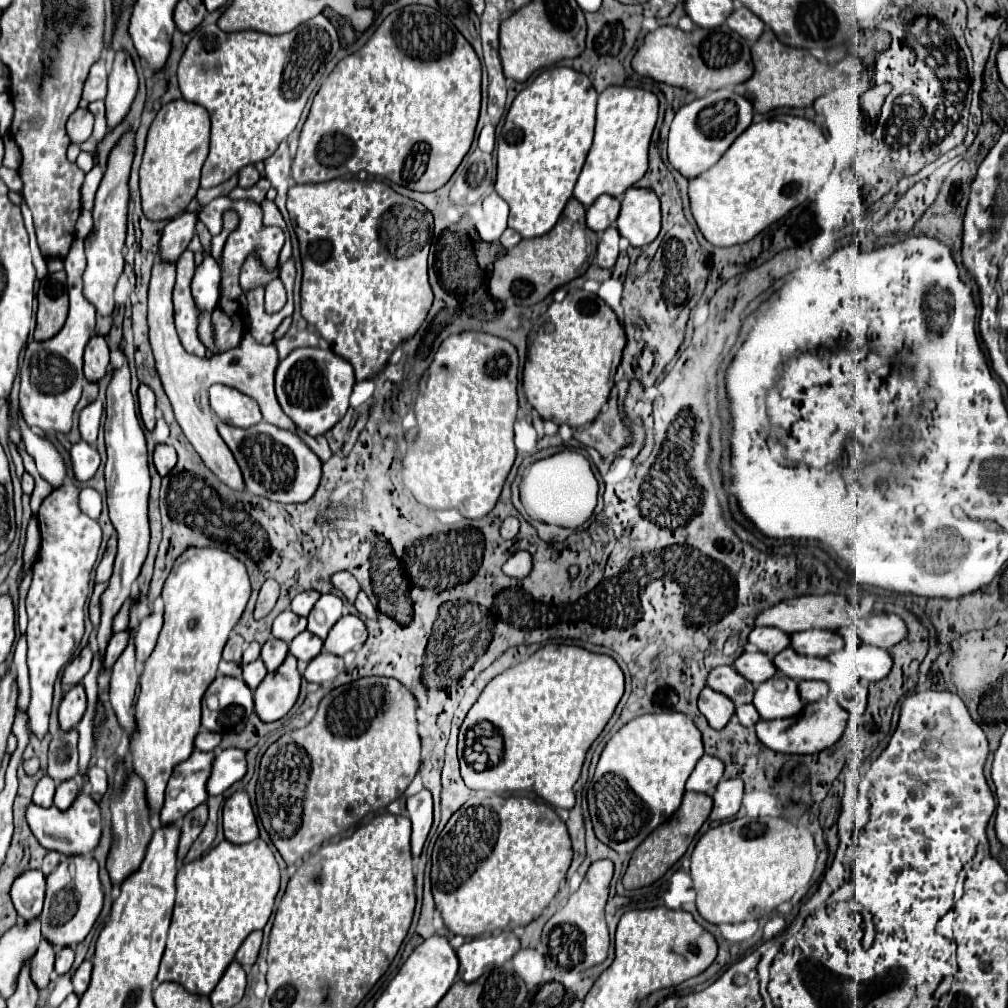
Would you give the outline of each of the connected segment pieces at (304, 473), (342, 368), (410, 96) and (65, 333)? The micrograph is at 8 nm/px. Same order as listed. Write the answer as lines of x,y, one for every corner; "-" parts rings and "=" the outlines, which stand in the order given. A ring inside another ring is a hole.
259,422
257,426
251,428
217,424
217,430
225,440
225,444
231,448
243,472
249,494
289,504
289,502
305,502
317,490
321,480
321,460
295,434
267,422
=
297,348
285,360
279,362
275,372
275,392
283,412
309,436
321,436
329,432
347,412
349,396
355,384
351,364
321,348
=
421,4
401,8
401,12
391,12
381,22
361,52
339,60
315,94
293,158
293,178
297,184
307,184
365,170
417,192
433,192
447,184
469,152
479,106
481,64
471,44
439,10
=
75,238
69,254
63,258
67,272
67,290
69,290
69,316
59,334
49,340
37,342
31,340
19,368
19,408
23,420
29,428
37,426
43,432
63,432
67,434
73,424
73,412
81,398
81,388
85,382
83,376
83,350
95,330
95,306
89,304
81,292
83,270
85,270
85,252
83,240

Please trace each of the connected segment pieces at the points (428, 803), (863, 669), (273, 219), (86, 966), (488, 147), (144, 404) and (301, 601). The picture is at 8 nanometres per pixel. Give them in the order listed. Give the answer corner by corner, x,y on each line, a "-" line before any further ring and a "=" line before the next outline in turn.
427,788
407,798
407,814
413,822
413,834
411,834
411,850
415,856
421,854
421,848
425,844
425,838
433,824
433,798
=
861,646
859,650
859,660
857,660
857,672
863,684
877,682
885,678
891,670
891,654
883,648
877,646
=
263,200
263,202
261,202
261,208
263,208
263,214
265,214
265,218
263,218
263,224
265,224
265,226
279,226
279,228
285,230
285,220
283,220
281,212
277,210
275,202
=
83,962
77,972
73,974
73,988
75,988
75,994
77,996
83,996
83,992
87,990
89,986
89,980
91,980
91,962
=
485,124
479,134
477,148
483,152
493,152
493,146
495,146
495,128
493,128
493,124
=
141,384
137,390
137,398
139,398
139,412
145,428
153,430
155,428
155,394
149,386
=
305,590
305,592
301,592
301,594
297,594
297,596
293,598
291,610
293,610
295,614
299,614
299,616
307,616
319,596
321,596
321,594
319,594
317,590

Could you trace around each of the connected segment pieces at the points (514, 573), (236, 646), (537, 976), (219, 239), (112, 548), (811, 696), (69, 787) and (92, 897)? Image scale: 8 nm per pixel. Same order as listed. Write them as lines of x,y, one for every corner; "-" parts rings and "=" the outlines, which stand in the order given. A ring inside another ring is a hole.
519,550
515,552
505,564
503,564
503,572
511,578
527,578
531,570
531,554
527,550
=
231,632
225,650
223,650
223,660
231,660
231,662
241,662
241,652
243,652
243,638
237,632
=
533,948
519,950
511,958
511,962
513,962
513,968
517,970
517,974
529,986
529,990
541,986
541,974
543,974
543,968
545,968
545,958
537,950
533,950
=
221,232
219,236
213,236
211,240
211,256
221,264
221,248
225,246
225,240
227,240
227,234
=
111,536
107,542
107,550
97,566
97,576
95,582
107,582
113,574
113,560
115,560
115,552
117,552
117,536
=
815,680
801,682
799,684
799,694
801,694
803,702
817,702
817,700
827,696
827,684
825,682
815,682
=
75,780
61,782
61,784
57,786
57,792
55,792
55,806
57,806
57,808
61,808
61,810
69,808
69,806
71,806
71,802
75,800
77,792
79,792
79,786
77,786
77,782
75,782
=
81,854
67,856
59,866
47,876
47,898
41,914
43,936
53,946
75,946
79,944
97,922
103,908
103,890
99,882
99,864
97,860
85,858

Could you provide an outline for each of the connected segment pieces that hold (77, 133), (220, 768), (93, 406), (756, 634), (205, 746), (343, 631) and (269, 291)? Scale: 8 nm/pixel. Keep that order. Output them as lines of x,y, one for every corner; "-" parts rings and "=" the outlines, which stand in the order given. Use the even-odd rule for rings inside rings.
77,108
69,116
69,122
67,122
67,134
69,134
71,142
81,144
81,142
89,140
91,130
93,130
93,114
85,108
=
227,748
219,752
213,760
213,772
207,782
207,792
209,796
223,794
233,782
241,780
247,772
247,762
245,762
245,750
239,748
=
101,400
91,402
79,414
79,432
87,444
93,444
97,440
97,432
101,426
101,414
103,414
103,402
=
753,628
747,636
747,642
753,644
759,652
773,658
781,650
789,646
789,634
777,630
777,628
=
201,728
195,738
195,748
201,752
211,752
219,746
219,742
221,742
221,734
213,734
213,732
207,732
205,728
=
349,614
343,616
337,622
337,626
333,626
333,630
329,630
329,636
325,638
325,650
335,656
343,656
355,646
363,644
365,640
367,640
367,628
363,620
=
279,278
267,284
265,296
269,296
269,298
265,300
265,310
267,310
267,314
279,312
279,310
285,306
285,302
287,302
287,300
285,300
285,288
283,288
283,284
281,284

